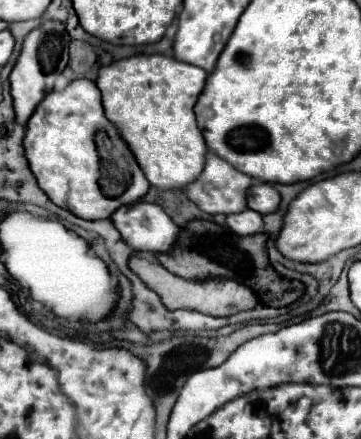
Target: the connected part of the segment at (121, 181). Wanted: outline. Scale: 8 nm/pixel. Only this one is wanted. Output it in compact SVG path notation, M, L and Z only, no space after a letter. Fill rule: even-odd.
M79 78L63 90L47 92L25 124L23 148L39 188L53 204L79 218L109 218L119 206L137 202L149 190L149 182L127 142L119 136L117 126L103 114L101 94L93 80ZM97 130L99 148L95 142Z

